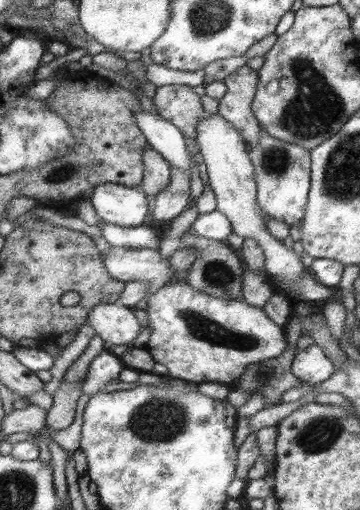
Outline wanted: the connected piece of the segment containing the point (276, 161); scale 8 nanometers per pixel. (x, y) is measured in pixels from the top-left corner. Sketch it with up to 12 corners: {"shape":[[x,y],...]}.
{"shape":[[258,72],[222,81],[218,116],[244,140],[256,205],[291,227],[308,203],[309,152],[254,117]]}

